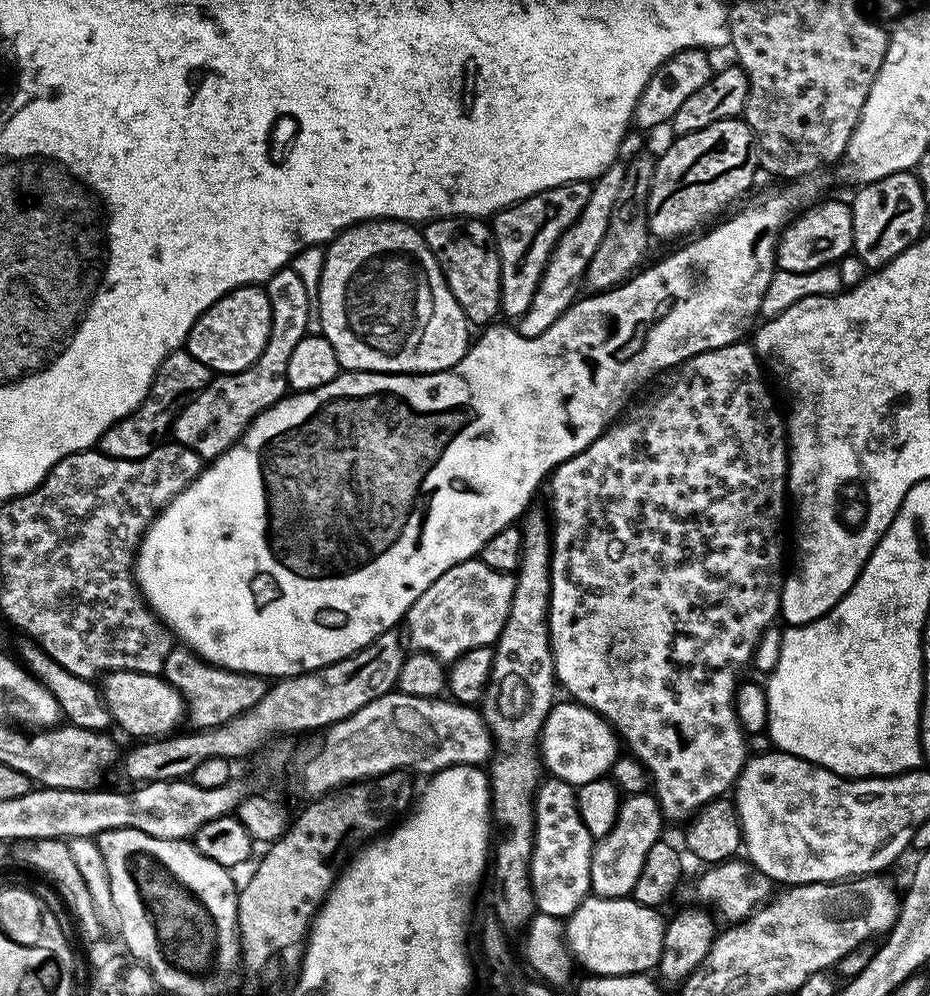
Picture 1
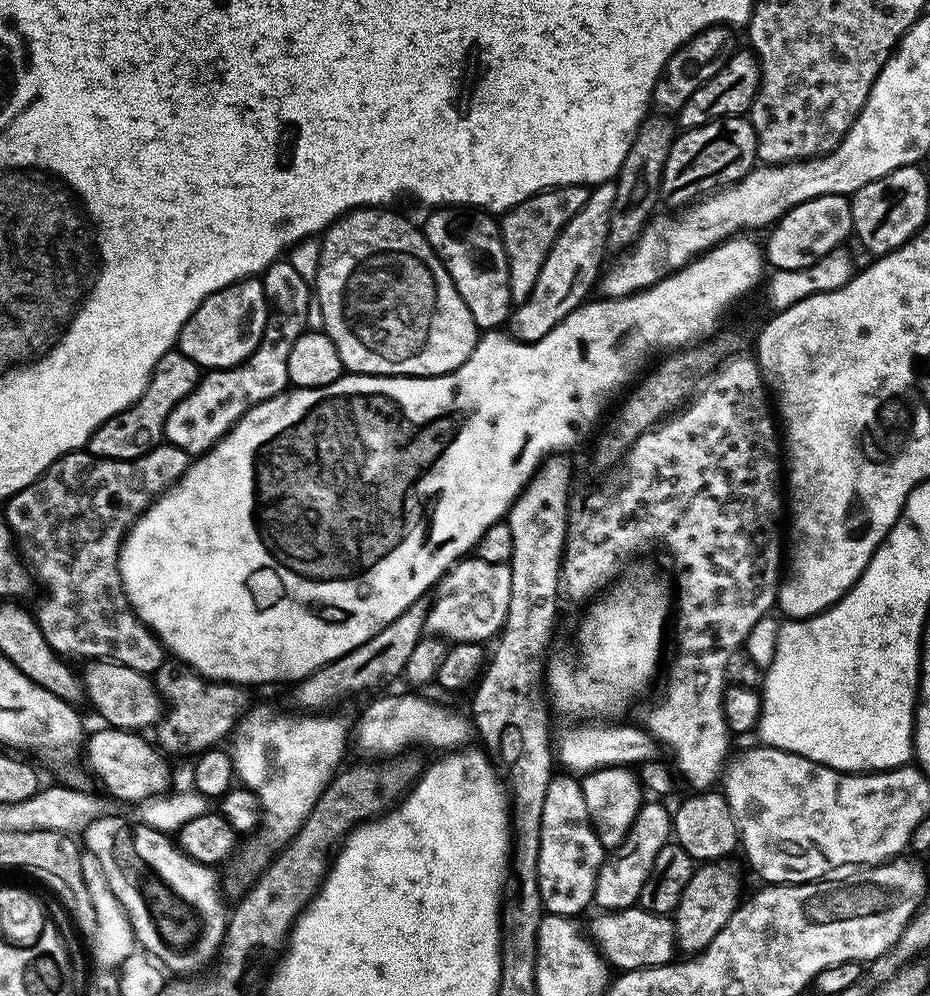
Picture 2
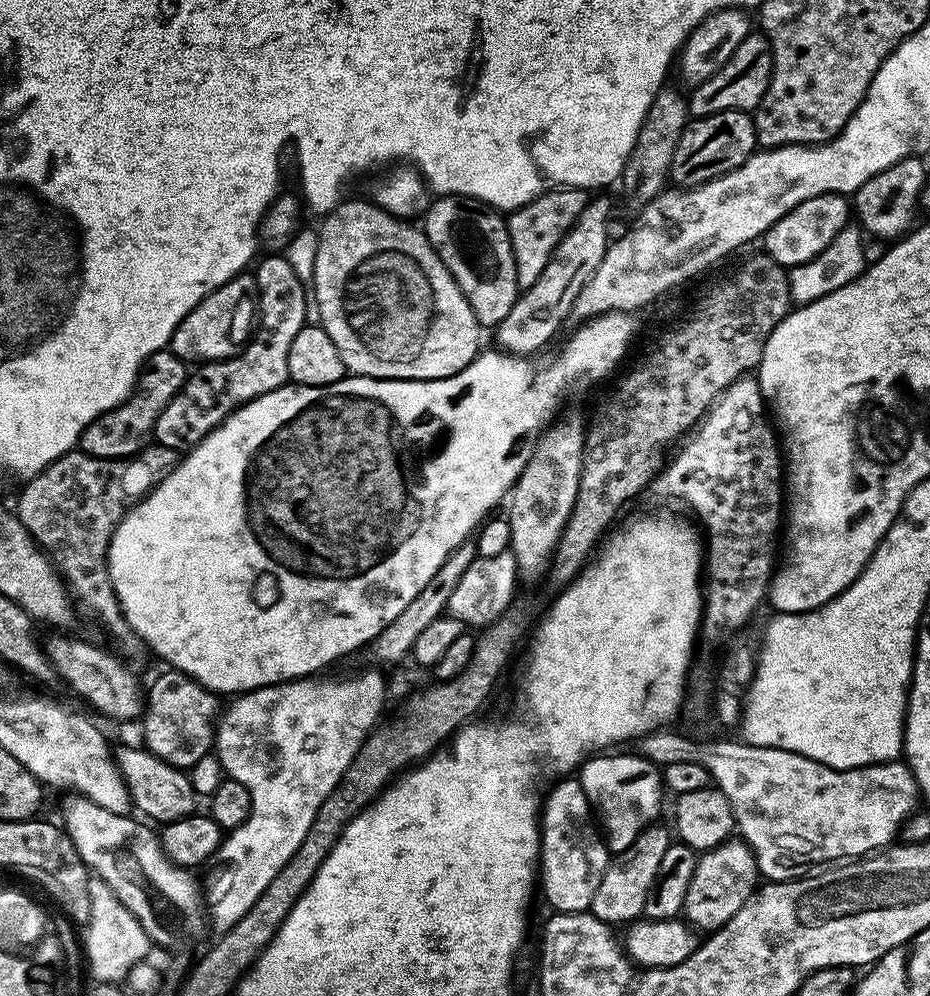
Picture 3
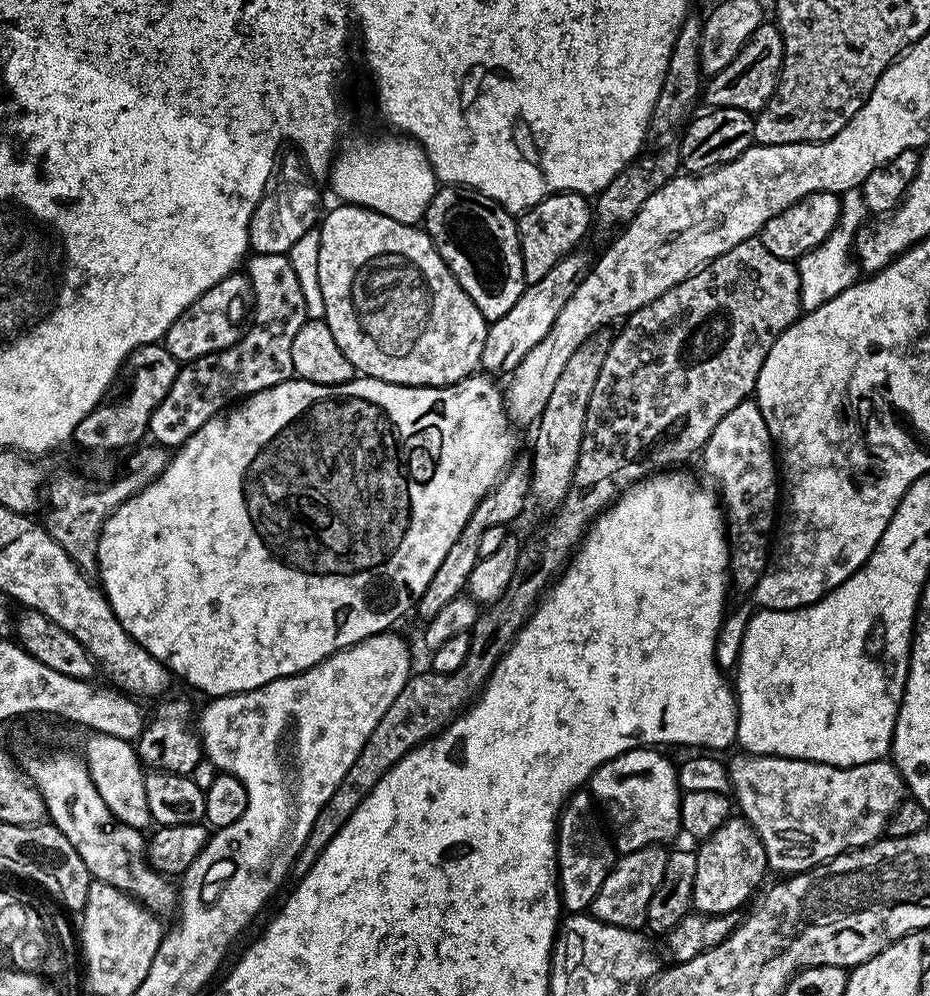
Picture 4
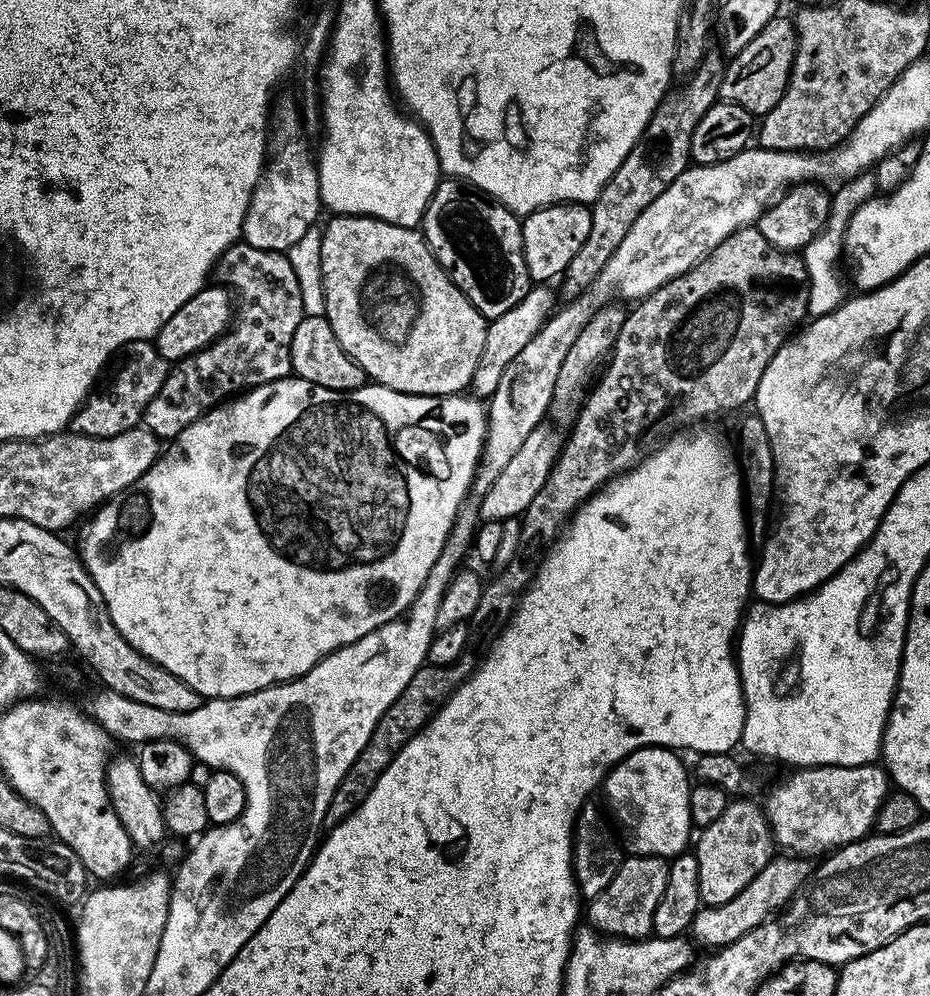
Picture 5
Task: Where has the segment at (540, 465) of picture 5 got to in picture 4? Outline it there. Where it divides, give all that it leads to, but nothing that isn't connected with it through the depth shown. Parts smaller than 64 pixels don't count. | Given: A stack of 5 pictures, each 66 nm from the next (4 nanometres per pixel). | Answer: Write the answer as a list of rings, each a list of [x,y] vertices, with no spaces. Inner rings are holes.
[[[528,458],[520,459],[513,459],[504,475],[492,487],[492,491],[481,498],[478,506],[474,506],[474,510],[470,514],[462,534],[458,534],[454,546],[450,546],[449,552],[446,553],[446,558],[442,558],[442,566],[438,566],[438,570],[434,570],[434,578],[430,578],[426,590],[420,595],[419,600],[414,605],[415,611],[417,613],[421,612],[421,617],[427,618],[438,614],[438,610],[442,610],[442,606],[446,606],[446,602],[450,602],[467,589],[470,574],[480,560],[478,545],[483,532],[489,526],[511,525],[511,520],[518,519],[520,511],[525,511],[528,508],[528,491],[532,481],[532,462]]]

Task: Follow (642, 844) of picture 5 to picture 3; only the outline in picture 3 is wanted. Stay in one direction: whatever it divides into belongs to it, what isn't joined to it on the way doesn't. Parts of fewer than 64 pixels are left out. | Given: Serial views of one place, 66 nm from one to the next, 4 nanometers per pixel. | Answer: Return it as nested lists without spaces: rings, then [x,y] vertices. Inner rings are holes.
[[[598,754],[589,757],[578,769],[578,779],[589,803],[595,804],[598,811],[598,820],[608,846],[609,853],[625,852],[637,840],[638,834],[651,827],[657,820],[664,795],[663,777],[659,767],[639,754]]]

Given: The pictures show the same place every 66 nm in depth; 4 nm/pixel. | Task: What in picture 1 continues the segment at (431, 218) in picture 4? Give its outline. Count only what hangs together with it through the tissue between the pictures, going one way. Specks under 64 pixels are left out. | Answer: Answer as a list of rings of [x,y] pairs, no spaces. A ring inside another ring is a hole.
[[[450,216],[447,220],[430,220],[423,225],[424,242],[428,249],[436,255],[442,274],[450,286],[450,294],[462,306],[469,325],[488,326],[501,315],[500,310],[500,259],[496,243],[492,237],[492,229],[483,219],[466,216]]]

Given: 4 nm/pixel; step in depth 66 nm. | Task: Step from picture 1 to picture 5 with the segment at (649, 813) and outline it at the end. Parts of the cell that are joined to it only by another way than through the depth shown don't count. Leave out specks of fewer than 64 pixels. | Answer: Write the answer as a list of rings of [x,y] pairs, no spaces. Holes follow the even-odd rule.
[[[629,855],[620,865],[618,874],[614,874],[610,886],[606,886],[606,890],[587,905],[587,923],[608,938],[642,940],[651,937],[654,910],[658,910],[662,890],[666,890],[668,865],[669,861],[662,857]]]

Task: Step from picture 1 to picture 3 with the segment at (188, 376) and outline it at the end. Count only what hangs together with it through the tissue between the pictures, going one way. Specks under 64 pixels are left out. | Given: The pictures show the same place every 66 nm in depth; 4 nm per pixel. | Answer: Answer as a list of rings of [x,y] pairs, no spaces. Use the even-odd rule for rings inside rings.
[[[161,350],[140,367],[140,375],[136,377],[136,385],[132,392],[118,407],[102,413],[97,420],[90,422],[80,435],[79,451],[99,460],[127,460],[148,447],[149,437],[153,435],[158,414],[170,406],[174,394],[182,390],[188,381],[189,365],[178,358],[170,350]]]

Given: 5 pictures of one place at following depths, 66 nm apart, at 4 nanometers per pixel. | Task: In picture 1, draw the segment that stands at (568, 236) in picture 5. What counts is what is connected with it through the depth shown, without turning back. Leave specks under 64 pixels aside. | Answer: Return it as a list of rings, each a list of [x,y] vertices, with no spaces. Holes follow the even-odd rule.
[[[575,180],[550,190],[542,190],[503,208],[491,217],[492,237],[500,259],[500,310],[505,317],[518,318],[526,314],[558,238],[562,238],[578,214],[582,214],[582,206],[586,206],[586,198],[590,198],[591,189],[589,181]]]

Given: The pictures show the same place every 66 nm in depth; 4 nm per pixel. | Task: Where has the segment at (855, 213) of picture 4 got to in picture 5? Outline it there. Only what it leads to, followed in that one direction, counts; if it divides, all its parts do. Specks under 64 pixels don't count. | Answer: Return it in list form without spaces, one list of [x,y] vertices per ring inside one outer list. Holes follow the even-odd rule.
[[[871,171],[861,172],[859,176],[852,176],[839,185],[837,192],[831,193],[830,214],[824,228],[802,249],[806,274],[808,275],[808,316],[815,318],[825,316],[844,303],[846,291],[846,276],[842,271],[842,257],[844,255],[844,231],[848,220],[854,218],[854,210],[862,206],[867,200],[877,195],[876,178]]]

